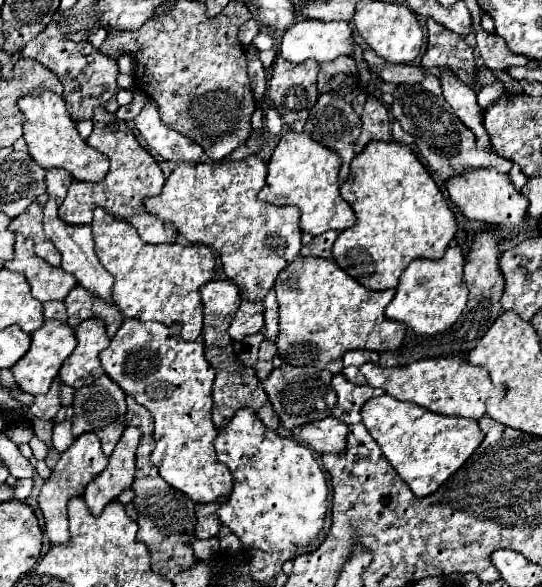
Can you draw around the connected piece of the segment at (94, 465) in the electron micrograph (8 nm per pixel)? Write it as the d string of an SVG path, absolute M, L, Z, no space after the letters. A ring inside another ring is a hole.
M80 434L72 446L68 450L62 452L60 462L54 466L50 478L44 482L40 496L38 496L38 506L42 510L44 522L46 522L46 534L50 538L52 544L66 544L70 540L70 532L68 532L68 516L66 516L66 504L72 496L78 496L84 492L86 484L96 478L108 464L108 458L104 456L102 448L100 448L100 438L96 434Z

